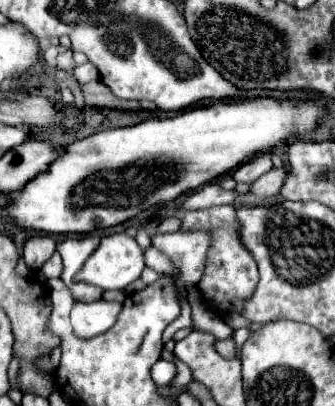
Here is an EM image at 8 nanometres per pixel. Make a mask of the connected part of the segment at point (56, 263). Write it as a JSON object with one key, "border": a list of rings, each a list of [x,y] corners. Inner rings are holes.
{"border":[[[55,252],[41,268],[41,272],[47,276],[47,278],[59,278],[61,276],[61,270],[63,270],[63,264],[61,264],[61,256],[59,252]]]}

